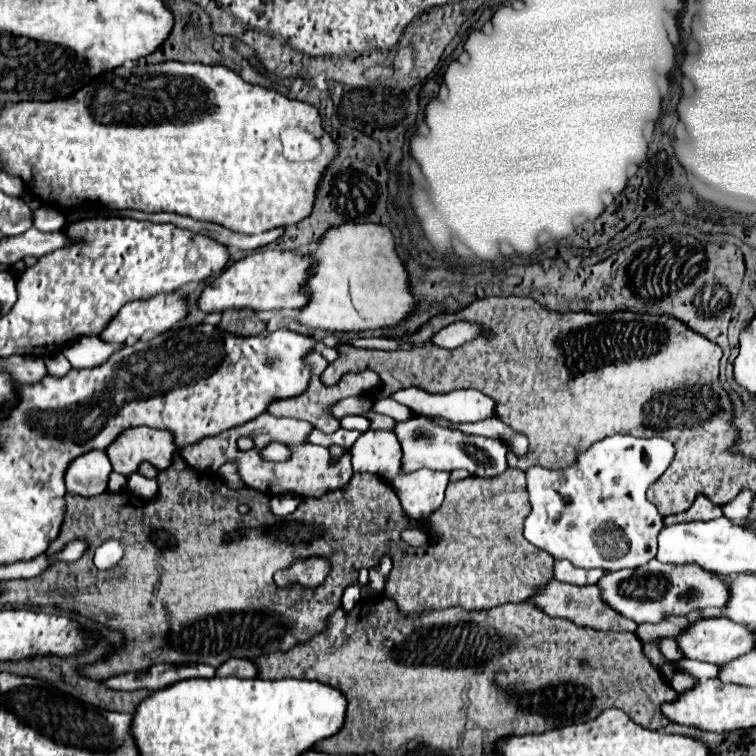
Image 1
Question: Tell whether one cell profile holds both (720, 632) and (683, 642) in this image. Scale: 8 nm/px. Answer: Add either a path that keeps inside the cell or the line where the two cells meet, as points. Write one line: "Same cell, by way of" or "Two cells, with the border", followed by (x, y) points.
Same cell, by way of (695, 653)

